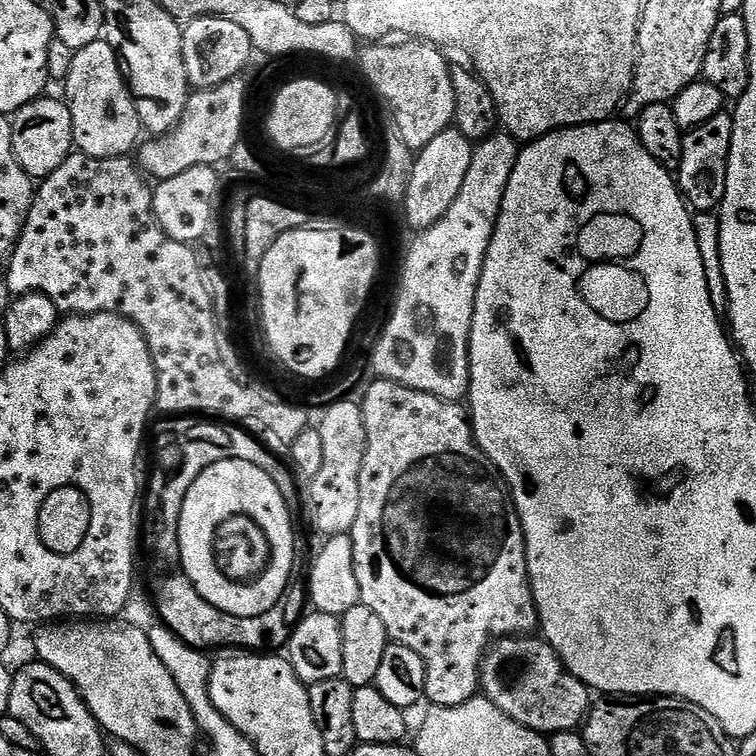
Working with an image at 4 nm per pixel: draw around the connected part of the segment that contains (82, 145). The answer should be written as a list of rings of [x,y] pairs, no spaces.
[[[101,38],[90,42],[90,46],[75,49],[74,63],[62,88],[72,119],[72,142],[79,151],[90,158],[116,159],[127,157],[141,143],[142,125],[136,100],[129,89],[122,61],[107,40]]]

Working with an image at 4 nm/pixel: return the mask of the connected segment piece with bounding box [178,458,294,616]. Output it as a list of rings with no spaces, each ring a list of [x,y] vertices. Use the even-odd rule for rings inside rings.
[[[231,458],[209,463],[208,469],[196,479],[194,486],[190,486],[186,502],[182,502],[182,514],[178,526],[179,567],[190,569],[184,570],[190,571],[188,577],[191,581],[202,580],[202,576],[208,576],[208,584],[212,584],[212,580],[220,580],[218,566],[211,554],[212,533],[221,520],[225,520],[233,513],[254,516],[265,528],[268,544],[272,544],[272,563],[270,570],[257,583],[252,583],[250,586],[224,584],[225,600],[224,604],[218,606],[218,610],[235,616],[257,616],[270,610],[270,606],[274,606],[274,602],[282,598],[282,590],[286,590],[286,582],[290,582],[290,570],[294,566],[292,515],[286,506],[286,498],[282,498],[282,493],[279,492],[278,486],[274,486],[266,470],[258,470],[258,466],[250,466],[250,462]]]

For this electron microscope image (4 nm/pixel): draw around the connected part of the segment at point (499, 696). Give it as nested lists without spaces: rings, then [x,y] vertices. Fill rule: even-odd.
[[[529,634],[497,639],[480,664],[480,692],[502,714],[535,732],[551,734],[579,729],[590,707],[590,689],[568,672],[547,640],[536,638]]]

